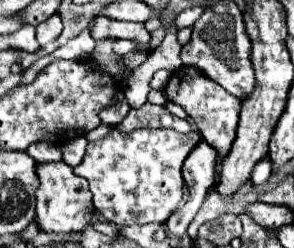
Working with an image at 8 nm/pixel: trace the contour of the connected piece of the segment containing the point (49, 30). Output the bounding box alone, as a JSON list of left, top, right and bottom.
[36,17,60,45]

